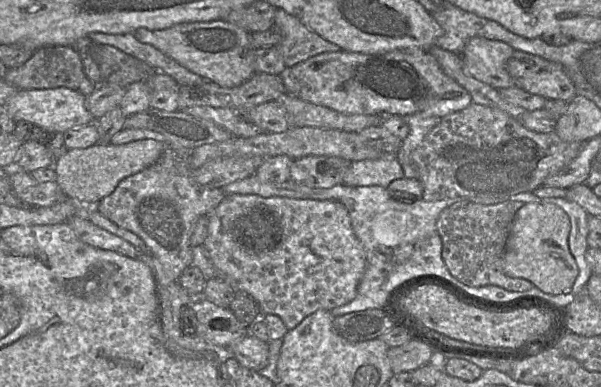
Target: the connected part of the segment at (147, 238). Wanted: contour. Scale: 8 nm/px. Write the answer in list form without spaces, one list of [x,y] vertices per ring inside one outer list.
[[[167,146],[155,163],[121,180],[115,190],[97,204],[97,211],[103,216],[143,240],[148,252],[155,258],[154,278],[160,285],[178,282],[181,273],[192,264],[191,236],[196,222],[200,217],[207,216],[226,196],[222,188],[204,187],[193,179],[189,167],[190,151]]]

